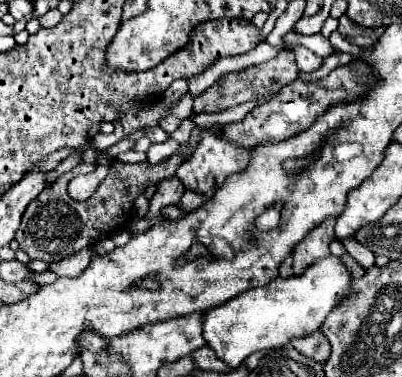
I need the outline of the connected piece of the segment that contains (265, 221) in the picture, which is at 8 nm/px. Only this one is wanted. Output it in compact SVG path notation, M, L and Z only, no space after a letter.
M274 204L272 208L268 208L262 216L258 216L256 226L260 230L272 230L278 226L278 218L280 218L280 204Z

